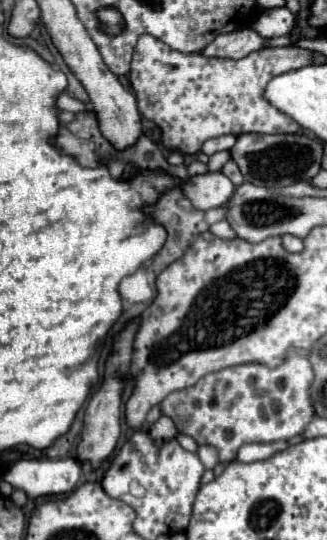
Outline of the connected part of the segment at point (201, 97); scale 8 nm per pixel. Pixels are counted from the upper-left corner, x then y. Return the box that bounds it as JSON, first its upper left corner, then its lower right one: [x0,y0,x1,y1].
[129,34,311,154]

